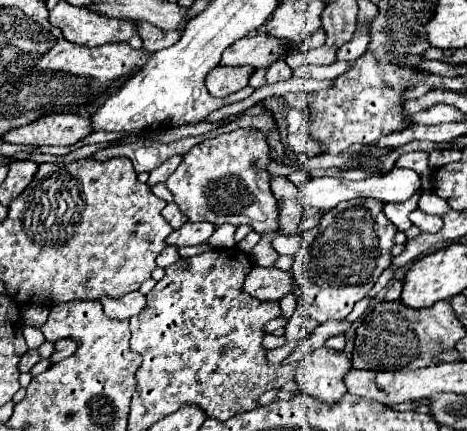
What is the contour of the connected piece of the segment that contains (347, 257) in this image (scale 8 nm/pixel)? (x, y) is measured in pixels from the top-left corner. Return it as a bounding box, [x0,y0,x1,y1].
[292,198,396,324]

